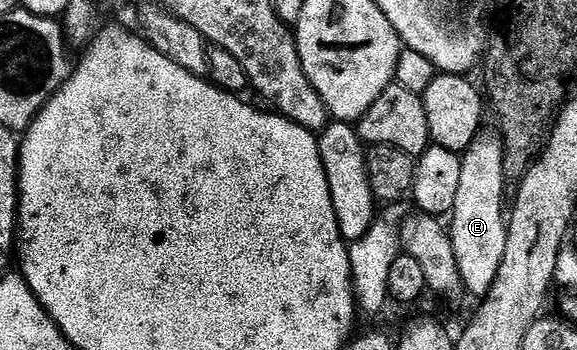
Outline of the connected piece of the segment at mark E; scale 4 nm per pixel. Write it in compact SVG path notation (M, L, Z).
M488 132L479 135L473 146L462 156L459 189L456 202L450 212L452 224L448 226L453 253L456 254L457 268L460 270L462 285L475 298L486 296L499 273L507 245L508 224L502 202L506 179L503 174L505 148L502 137Z

